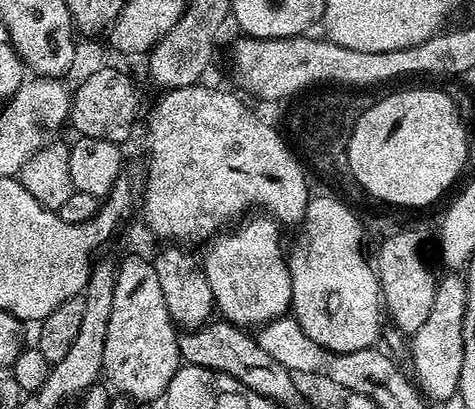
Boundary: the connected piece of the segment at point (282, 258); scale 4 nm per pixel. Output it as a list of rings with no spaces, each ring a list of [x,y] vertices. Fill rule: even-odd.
[[[263,218],[246,222],[239,233],[213,238],[209,251],[202,255],[219,314],[221,311],[227,322],[245,329],[259,329],[271,319],[281,319],[292,306],[292,278],[285,248],[280,248],[281,228],[271,218]]]

